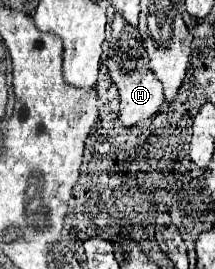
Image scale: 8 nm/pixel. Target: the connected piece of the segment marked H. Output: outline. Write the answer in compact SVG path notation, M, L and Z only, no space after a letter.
M114 16L108 42L110 42L110 48L108 48L106 64L108 64L112 82L116 84L118 92L120 92L120 122L124 126L134 126L142 120L152 118L156 114L156 110L162 106L162 102L164 102L162 84L156 80L156 76L148 68L146 48L142 46L138 30L134 26L126 26L124 18Z

